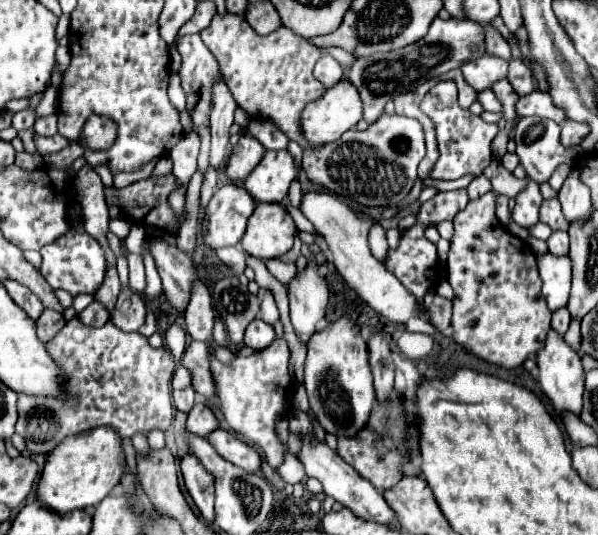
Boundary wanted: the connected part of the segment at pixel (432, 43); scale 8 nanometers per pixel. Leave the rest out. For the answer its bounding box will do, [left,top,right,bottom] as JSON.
[347,19,485,123]

